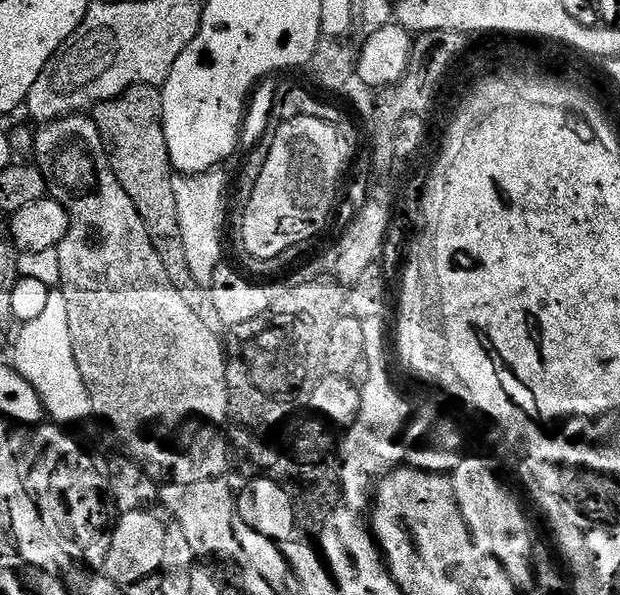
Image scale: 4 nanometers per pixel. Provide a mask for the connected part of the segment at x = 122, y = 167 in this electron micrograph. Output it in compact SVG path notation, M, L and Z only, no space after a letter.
M135 84L116 97L96 105L94 119L108 145L112 169L122 182L122 190L130 194L130 202L138 210L142 222L152 239L158 258L170 274L170 282L181 290L195 289L197 283L190 274L186 262L186 250L182 246L182 230L178 226L178 202L174 202L174 169L170 162L170 150L164 133L164 98L161 89L154 84Z

